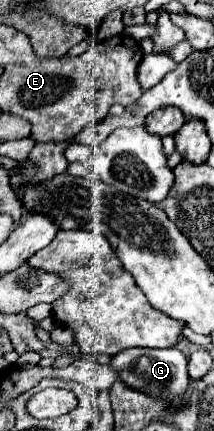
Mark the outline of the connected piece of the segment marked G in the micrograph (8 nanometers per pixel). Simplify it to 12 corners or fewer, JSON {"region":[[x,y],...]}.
{"region":[[127,349],[111,365],[133,389],[177,397],[189,385],[177,349]]}

